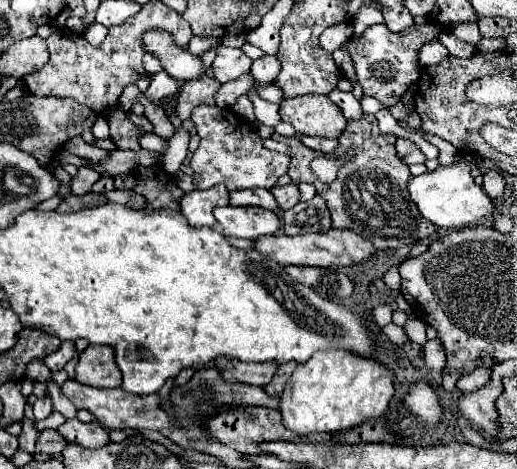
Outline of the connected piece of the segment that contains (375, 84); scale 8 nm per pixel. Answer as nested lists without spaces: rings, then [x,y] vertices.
[[[434,22],[424,26],[410,26],[408,30],[394,34],[386,28],[386,24],[370,26],[358,40],[350,40],[344,46],[352,52],[352,64],[358,74],[358,84],[362,86],[366,96],[376,98],[384,108],[392,108],[404,96],[408,86],[420,78],[418,70],[418,48],[436,38],[442,28]]]

